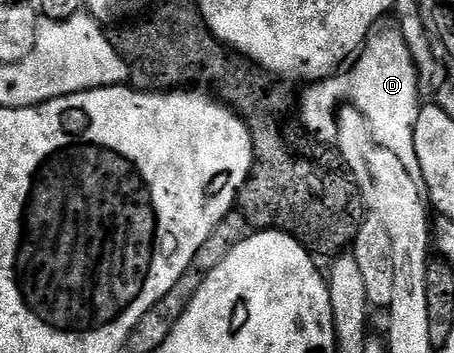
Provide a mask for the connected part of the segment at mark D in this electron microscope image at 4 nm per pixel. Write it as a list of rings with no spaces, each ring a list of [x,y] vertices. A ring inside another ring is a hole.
[[[377,25],[372,28],[372,32],[364,40],[364,45],[355,56],[351,66],[341,70],[330,79],[321,79],[320,82],[307,84],[303,88],[305,90],[304,96],[301,99],[299,96],[298,99],[300,123],[318,142],[332,145],[336,142],[336,113],[338,108],[343,103],[357,107],[362,113],[362,117],[366,117],[370,133],[376,138],[378,145],[390,149],[390,153],[394,153],[394,157],[398,157],[398,161],[402,161],[402,165],[406,167],[409,173],[419,176],[420,167],[418,154],[415,153],[414,135],[415,122],[418,121],[422,106],[420,75],[416,72],[416,59],[412,56],[413,48],[404,40],[404,35],[400,32],[399,26],[384,26]]]

